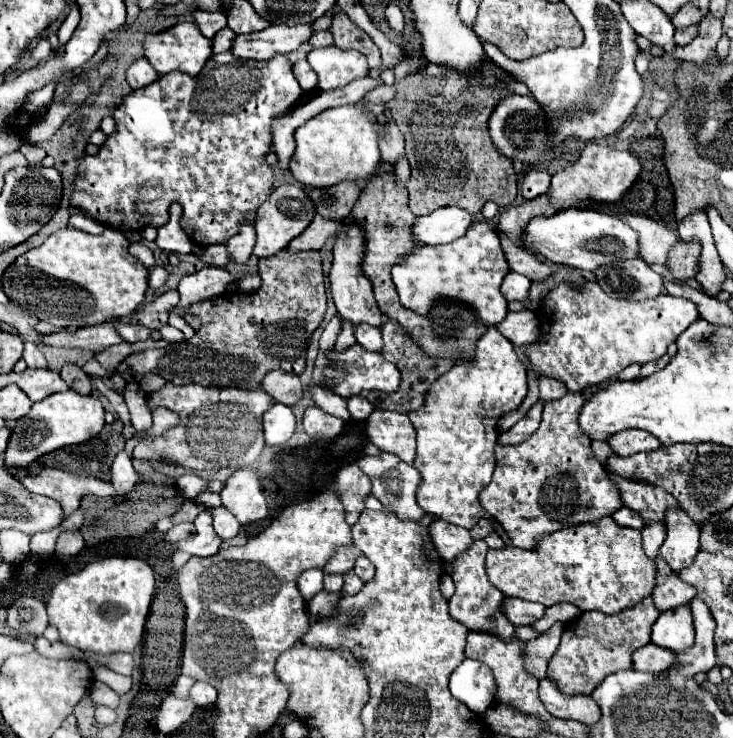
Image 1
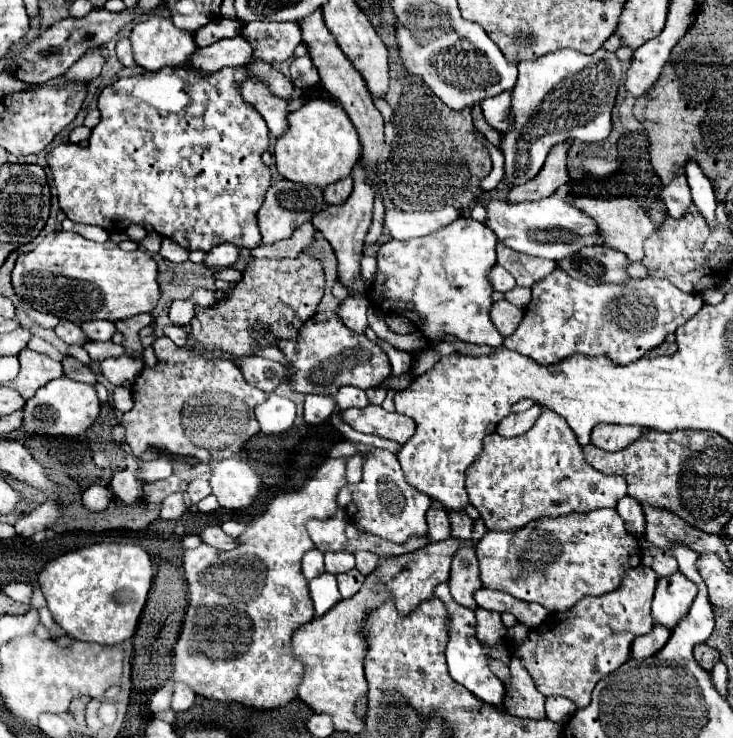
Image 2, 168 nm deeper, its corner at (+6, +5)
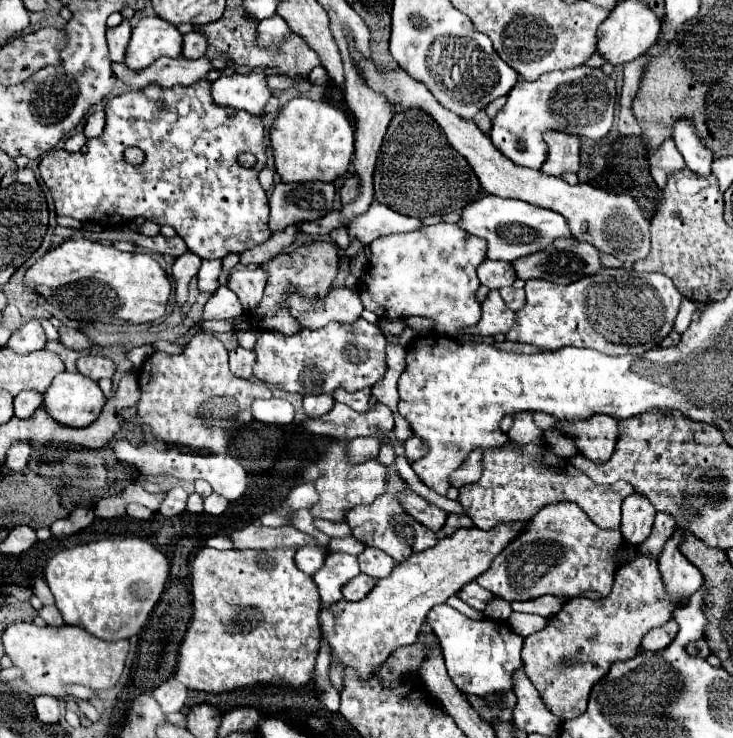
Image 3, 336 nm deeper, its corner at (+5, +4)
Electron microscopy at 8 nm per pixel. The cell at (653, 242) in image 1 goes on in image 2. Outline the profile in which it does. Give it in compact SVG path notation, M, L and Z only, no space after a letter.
M571 198L571 204L577 204L583 212L593 216L597 220L597 226L601 228L601 234L605 236L605 244L617 248L619 252L627 254L631 262L639 262L643 258L643 244L645 240L657 230L657 226L651 222L651 218L643 212L643 208L631 200L631 198L611 198L611 200L601 200L601 198Z

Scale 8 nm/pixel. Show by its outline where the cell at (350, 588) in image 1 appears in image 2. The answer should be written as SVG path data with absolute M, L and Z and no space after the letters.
M353 568L353 570L349 570L349 572L339 574L339 576L337 576L337 582L339 582L341 598L349 598L349 596L353 596L355 592L359 592L359 588L361 588L363 582L365 582L365 576Z

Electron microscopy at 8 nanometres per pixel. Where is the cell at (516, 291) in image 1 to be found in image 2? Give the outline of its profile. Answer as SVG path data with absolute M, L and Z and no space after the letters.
M499 264L491 270L489 280L491 280L493 290L497 290L497 292L509 292L511 288L515 288L515 278L503 266L499 266Z

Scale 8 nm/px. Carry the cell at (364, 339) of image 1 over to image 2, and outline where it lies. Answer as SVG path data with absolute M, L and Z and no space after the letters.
M349 296L339 306L339 316L349 330L353 330L355 334L365 334L369 326L365 310L367 310L367 300L361 300L359 296Z

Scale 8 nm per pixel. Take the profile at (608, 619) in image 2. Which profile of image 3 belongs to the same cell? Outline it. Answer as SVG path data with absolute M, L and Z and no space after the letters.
M636 553L634 561L616 571L608 597L600 601L574 597L564 603L562 611L542 631L524 639L524 671L548 711L560 721L574 719L586 711L590 689L608 673L610 665L638 655L642 637L650 629L670 621L674 609L680 605L674 605L672 597L666 595L658 561L650 555Z

